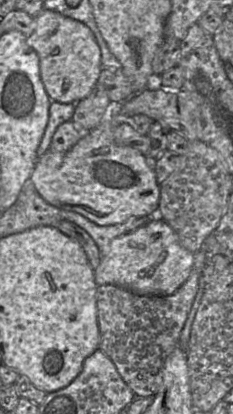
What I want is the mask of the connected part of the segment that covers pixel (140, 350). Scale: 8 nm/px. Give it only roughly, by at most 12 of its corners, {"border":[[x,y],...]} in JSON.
{"border":[[209,259],[172,295],[97,287],[99,348],[154,397]]}

